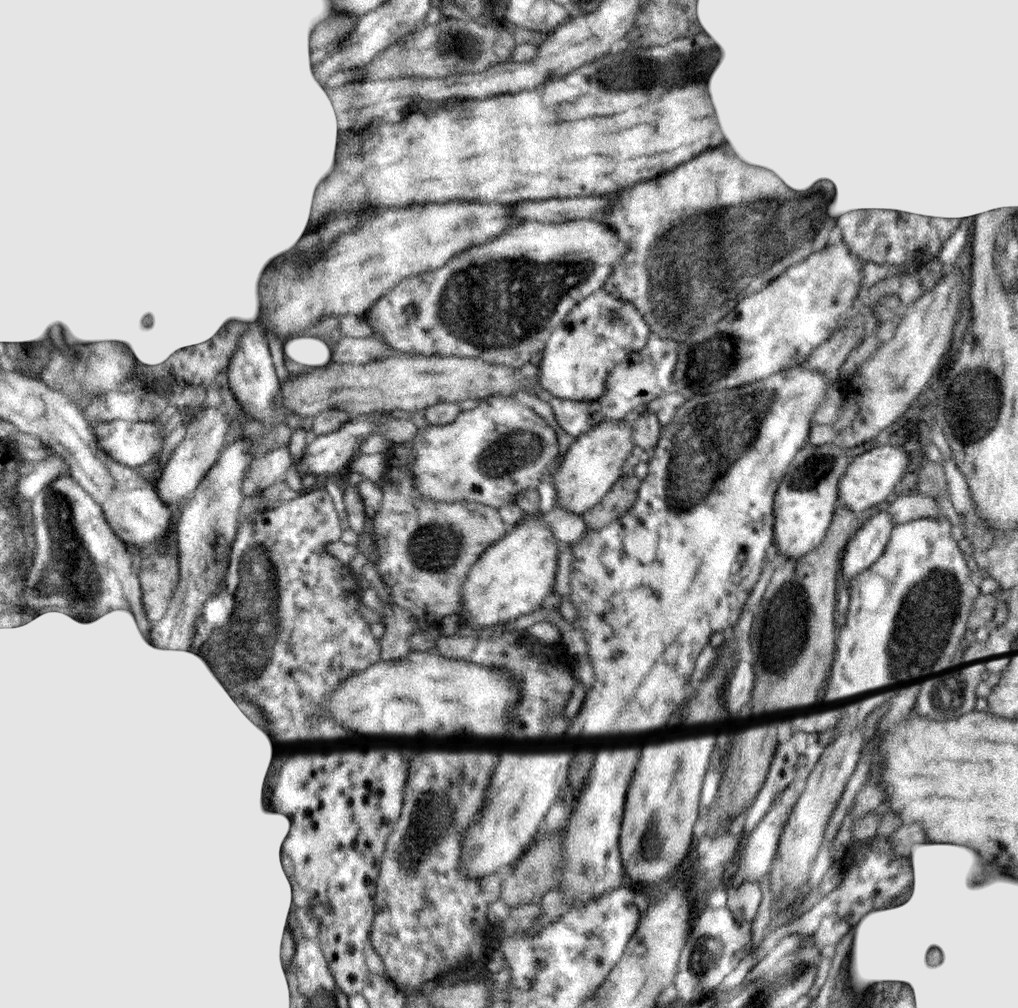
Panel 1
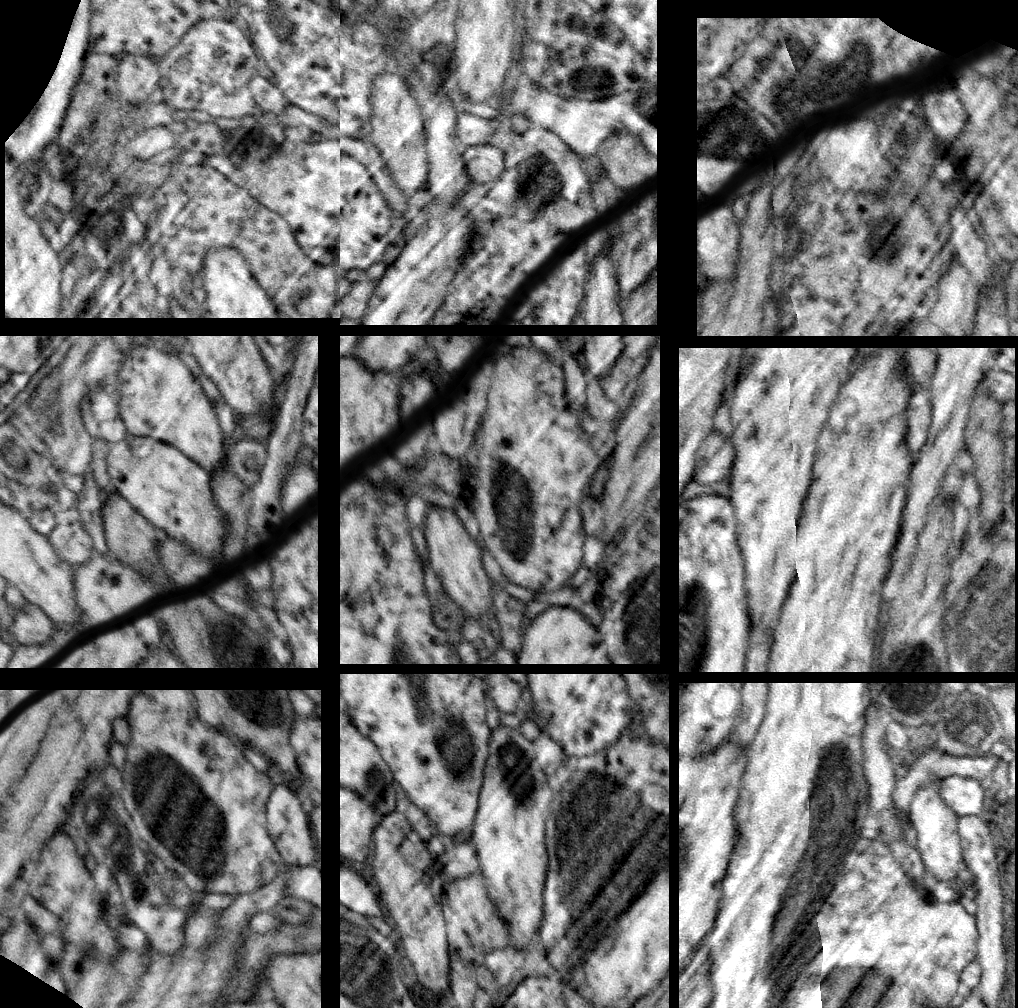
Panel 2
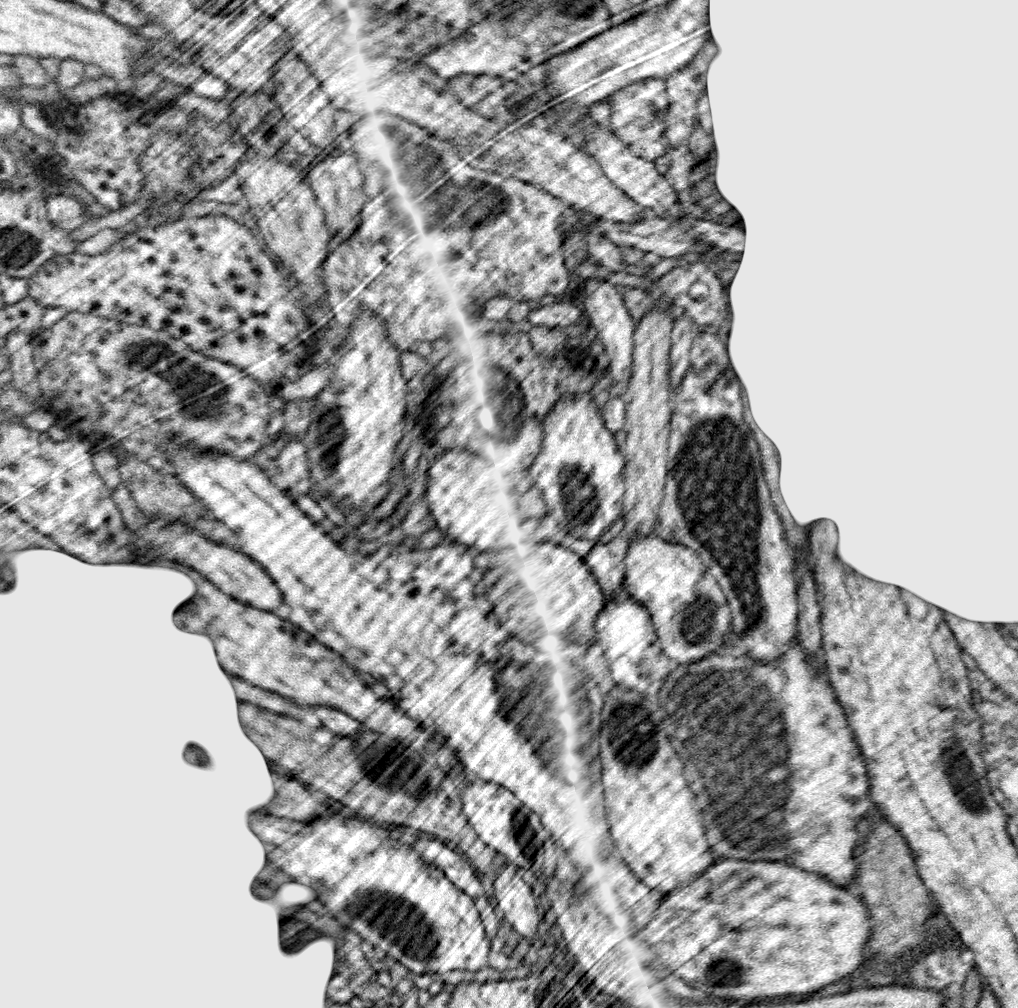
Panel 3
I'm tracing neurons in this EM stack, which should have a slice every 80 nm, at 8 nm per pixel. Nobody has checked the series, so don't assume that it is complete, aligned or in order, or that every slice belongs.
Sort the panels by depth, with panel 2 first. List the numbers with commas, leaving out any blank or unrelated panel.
2, 1, 3

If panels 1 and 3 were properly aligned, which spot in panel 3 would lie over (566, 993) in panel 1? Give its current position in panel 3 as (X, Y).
(34, 491)

